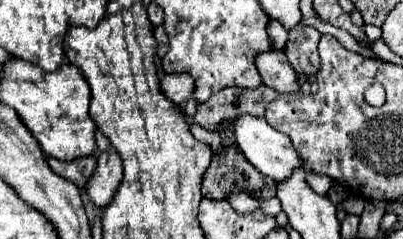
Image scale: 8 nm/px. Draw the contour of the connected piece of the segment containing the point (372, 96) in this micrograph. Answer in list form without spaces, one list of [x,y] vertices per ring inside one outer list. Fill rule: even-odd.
[[[371,85],[365,91],[365,101],[373,107],[381,107],[385,103],[385,89],[381,85]]]

